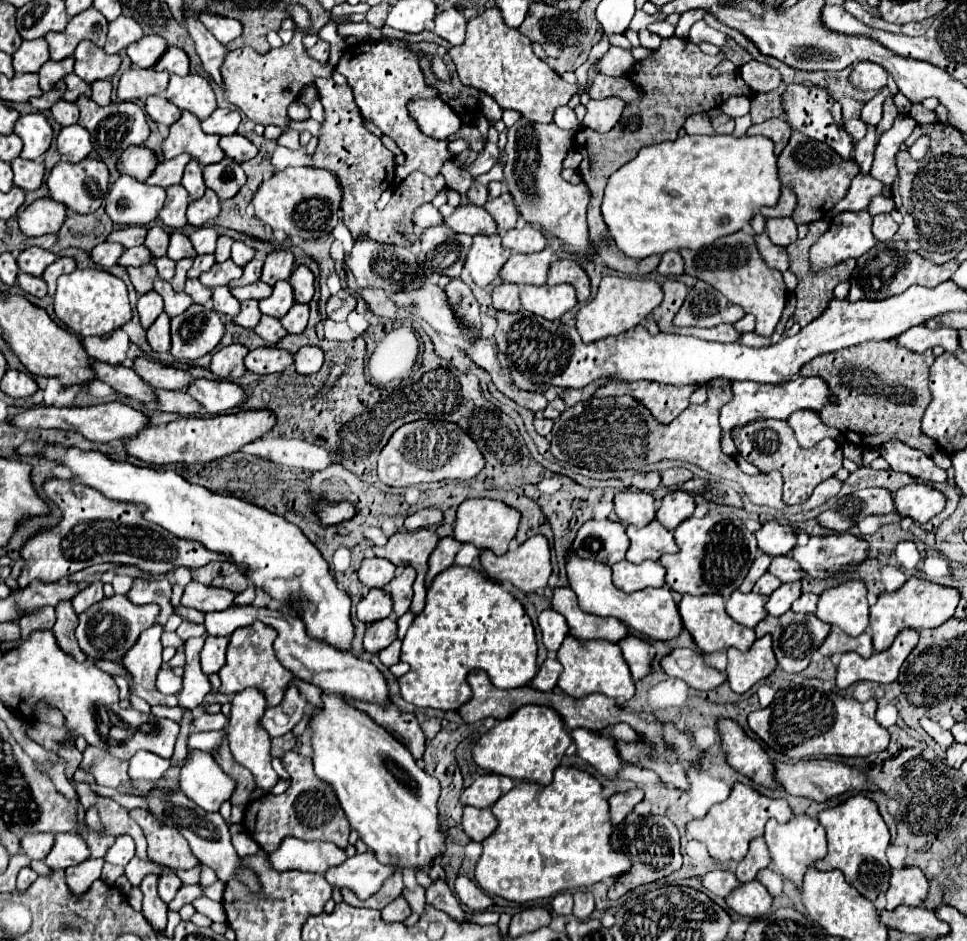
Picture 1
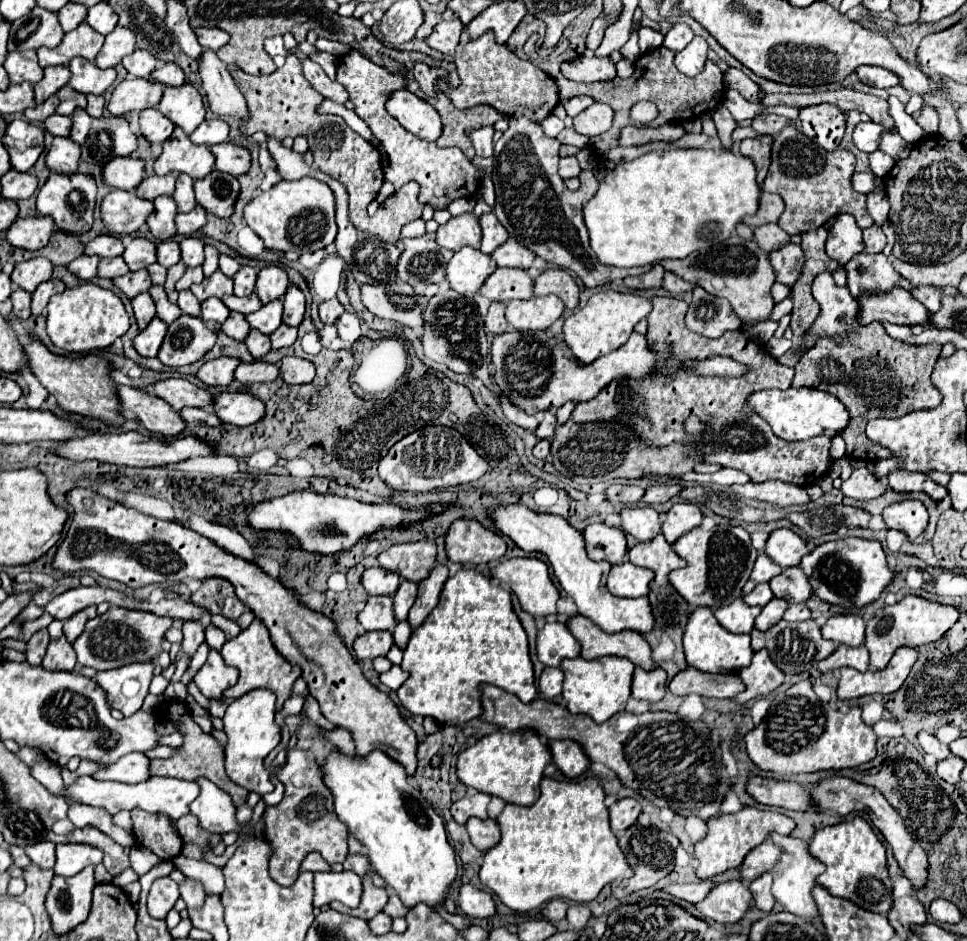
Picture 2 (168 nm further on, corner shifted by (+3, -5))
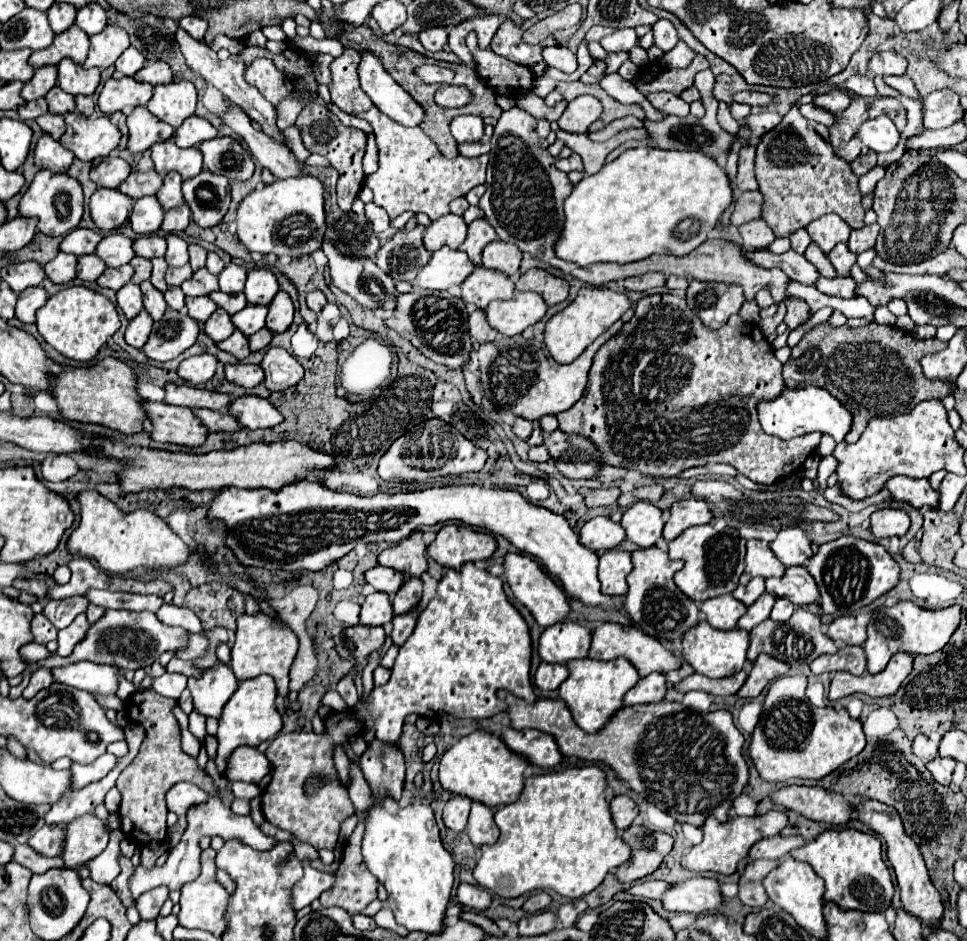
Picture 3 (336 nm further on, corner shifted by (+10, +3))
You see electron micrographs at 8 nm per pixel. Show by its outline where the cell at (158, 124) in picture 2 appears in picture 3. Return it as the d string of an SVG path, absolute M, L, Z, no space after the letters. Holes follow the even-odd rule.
M138 106L132 110L132 114L128 116L128 130L130 130L128 150L132 154L142 154L154 142L168 140L174 134L174 128L170 128L170 124L150 114L146 106Z

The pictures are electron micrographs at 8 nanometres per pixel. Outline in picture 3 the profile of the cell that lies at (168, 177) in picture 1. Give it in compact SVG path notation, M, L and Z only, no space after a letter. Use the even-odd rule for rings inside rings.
M134 170L130 172L130 176L122 182L120 192L132 196L134 200L142 198L142 196L150 196L156 194L162 186L162 176L156 170L148 170L148 172L140 172Z

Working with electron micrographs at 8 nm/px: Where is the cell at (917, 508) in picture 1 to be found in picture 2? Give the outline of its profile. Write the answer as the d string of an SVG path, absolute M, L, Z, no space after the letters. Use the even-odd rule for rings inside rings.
M903 500L897 504L891 504L883 510L883 520L889 530L901 530L909 536L909 540L915 540L927 526L927 508L919 500Z

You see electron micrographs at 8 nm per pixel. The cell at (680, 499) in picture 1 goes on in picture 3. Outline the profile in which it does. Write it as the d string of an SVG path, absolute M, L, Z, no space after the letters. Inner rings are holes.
M698 498L678 500L670 508L670 518L664 526L664 540L666 542L674 540L680 532L684 532L690 526L708 524L710 518L712 518L712 512L710 512L706 502L702 502Z

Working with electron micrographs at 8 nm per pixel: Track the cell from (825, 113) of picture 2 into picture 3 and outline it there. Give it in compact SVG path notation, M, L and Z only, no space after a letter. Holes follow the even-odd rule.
M830 92L830 94L822 94L814 98L814 106L830 112L832 116L838 116L840 112L844 112L850 102L852 98L844 96L844 92Z

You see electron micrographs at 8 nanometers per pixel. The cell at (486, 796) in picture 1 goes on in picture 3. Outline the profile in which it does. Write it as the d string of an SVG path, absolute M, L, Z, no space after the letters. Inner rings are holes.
M454 794L444 808L444 824L454 832L462 832L466 828L470 804L472 804L472 800L468 796Z

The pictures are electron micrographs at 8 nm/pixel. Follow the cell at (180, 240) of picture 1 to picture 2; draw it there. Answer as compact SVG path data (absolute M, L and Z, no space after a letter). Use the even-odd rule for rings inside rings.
M165 240L165 242L157 242L157 262L165 268L177 264L181 260L181 250L179 244L175 240Z

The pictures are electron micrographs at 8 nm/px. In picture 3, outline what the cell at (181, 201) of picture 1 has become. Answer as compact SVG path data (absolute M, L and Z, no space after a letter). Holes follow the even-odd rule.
M144 196L136 200L136 206L130 214L130 224L136 234L152 234L160 230L164 218L164 210L156 196Z

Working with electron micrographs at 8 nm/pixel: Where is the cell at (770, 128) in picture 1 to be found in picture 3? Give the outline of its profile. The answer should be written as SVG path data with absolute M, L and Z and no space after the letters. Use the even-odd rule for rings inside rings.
M746 144L738 152L738 176L736 176L738 190L756 190L758 188L758 182L754 176L754 156L756 156L754 144Z

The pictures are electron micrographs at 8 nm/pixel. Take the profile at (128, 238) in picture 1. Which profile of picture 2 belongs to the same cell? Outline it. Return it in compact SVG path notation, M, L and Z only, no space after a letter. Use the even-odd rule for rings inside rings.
M97 236L93 240L89 240L89 244L85 244L85 256L99 256L99 258L107 258L107 256L121 256L123 252L123 244L119 238L115 236Z

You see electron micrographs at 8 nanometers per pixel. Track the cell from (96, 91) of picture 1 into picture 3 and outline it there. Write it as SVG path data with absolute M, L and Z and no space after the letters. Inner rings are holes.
M78 96L76 98L76 110L84 116L92 116L94 114L94 102L92 96Z

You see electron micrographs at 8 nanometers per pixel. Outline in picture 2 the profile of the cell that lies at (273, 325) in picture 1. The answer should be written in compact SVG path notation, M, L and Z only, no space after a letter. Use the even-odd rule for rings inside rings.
M251 330L251 332L249 332L249 336L245 338L245 346L247 346L249 354L251 354L255 360L261 360L261 358L271 350L271 346L269 346L269 336L265 336L265 334L257 332L257 330Z

